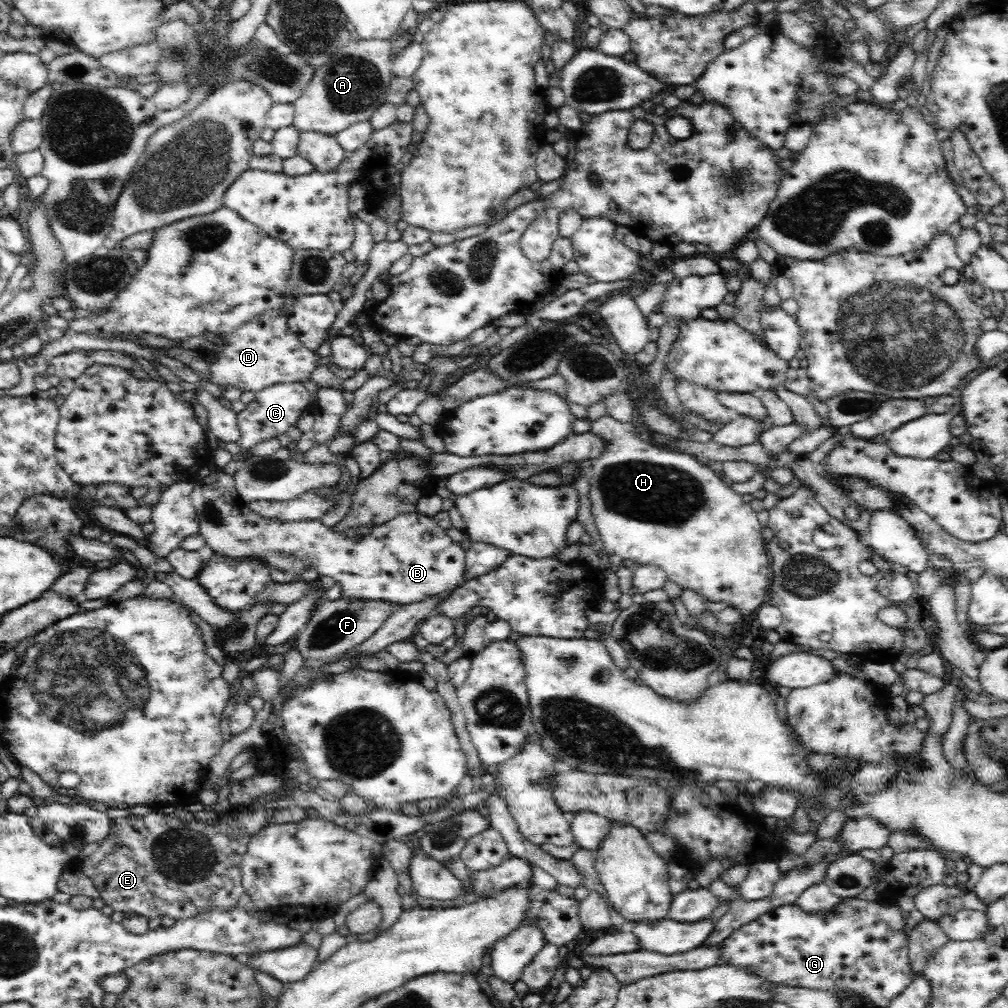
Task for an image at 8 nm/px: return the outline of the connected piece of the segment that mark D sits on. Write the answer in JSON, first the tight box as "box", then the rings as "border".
{"box":[201,302,318,393],"border":[[[292,302],[282,313],[267,313],[264,317],[253,319],[237,332],[225,337],[230,343],[226,347],[221,347],[222,352],[218,354],[218,361],[208,366],[210,374],[201,377],[218,384],[219,388],[234,385],[242,391],[255,390],[256,393],[276,382],[299,382],[310,378],[310,372],[318,366],[316,364],[318,357],[288,331],[286,316],[291,304]]]}

